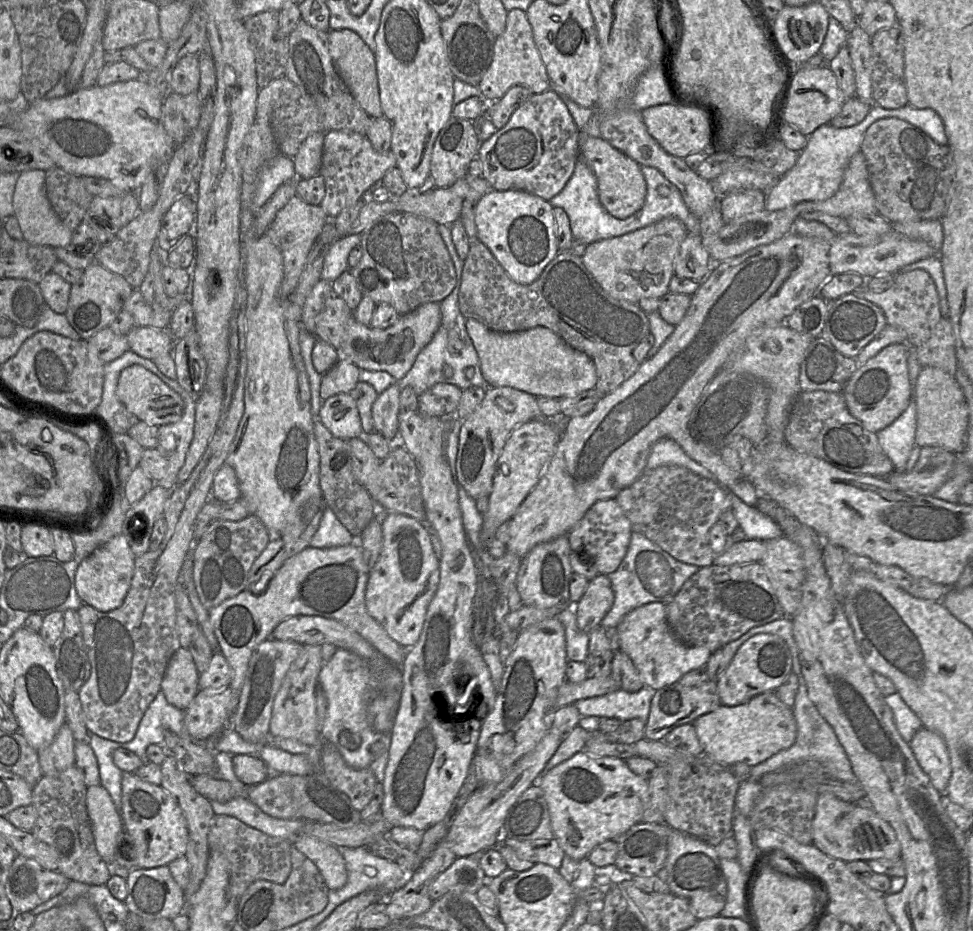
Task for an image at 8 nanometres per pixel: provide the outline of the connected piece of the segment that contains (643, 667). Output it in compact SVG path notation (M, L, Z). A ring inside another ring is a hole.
M651 602L627 613L616 627L620 649L638 669L645 686L654 690L677 683L688 672L706 665L712 652L704 646L689 646L671 631L666 617L666 604Z

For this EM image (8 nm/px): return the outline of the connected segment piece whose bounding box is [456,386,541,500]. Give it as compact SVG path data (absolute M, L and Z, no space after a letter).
M509 386L486 389L481 404L462 421L456 461L458 483L474 500L490 495L497 462L510 434L519 425L539 416L536 396Z

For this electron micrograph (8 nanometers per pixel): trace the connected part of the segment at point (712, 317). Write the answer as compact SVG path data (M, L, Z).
M894 230L884 235L862 236L849 232L835 235L830 241L804 237L792 231L773 243L760 245L740 256L713 264L714 268L707 280L691 296L691 305L685 316L658 352L642 362L629 379L603 396L586 413L570 417L540 480L510 519L510 537L505 544L506 551L524 558L537 544L568 535L594 503L616 498L641 476L647 468L653 445L662 438L675 440L693 460L714 475L715 481L747 505L755 506L761 495L753 484L731 470L720 453L703 449L690 434L690 417L707 386L730 355L751 334L760 328L775 327L786 322L801 304L818 296L823 284L831 277L843 273L858 273L869 279L881 274L896 274L911 263L937 255L925 241L909 238Z

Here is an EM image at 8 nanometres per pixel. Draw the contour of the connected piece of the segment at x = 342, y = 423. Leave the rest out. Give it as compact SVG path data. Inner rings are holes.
M340 393L323 401L318 420L337 438L351 439L364 434L356 401L350 393Z

